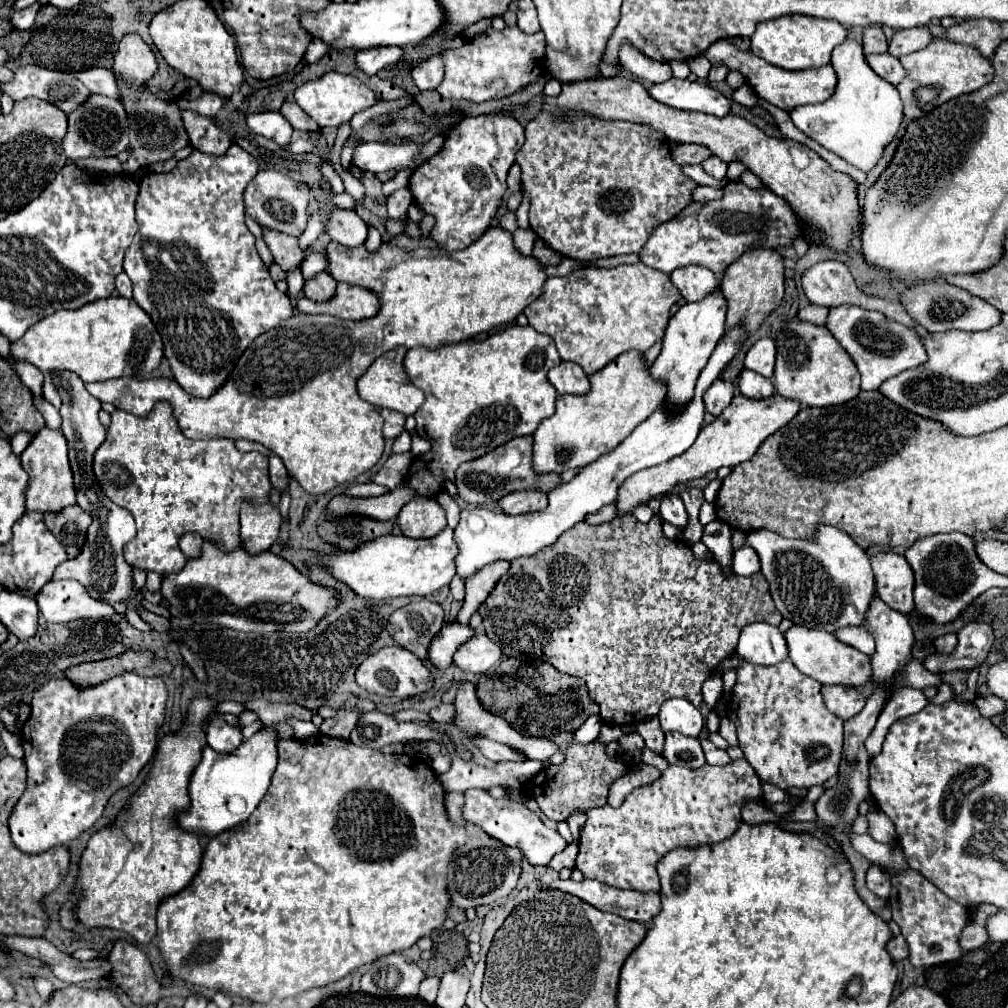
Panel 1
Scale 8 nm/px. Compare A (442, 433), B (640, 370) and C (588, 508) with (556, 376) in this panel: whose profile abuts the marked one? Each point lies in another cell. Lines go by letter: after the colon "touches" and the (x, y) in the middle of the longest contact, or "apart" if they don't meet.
A: touches (548, 378)
B: touches (578, 393)
C: apart

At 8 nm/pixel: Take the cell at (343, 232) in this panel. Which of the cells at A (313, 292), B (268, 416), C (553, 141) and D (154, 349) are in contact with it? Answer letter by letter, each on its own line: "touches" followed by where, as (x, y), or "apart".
A: apart
B: touches (344, 244)
C: apart
D: apart

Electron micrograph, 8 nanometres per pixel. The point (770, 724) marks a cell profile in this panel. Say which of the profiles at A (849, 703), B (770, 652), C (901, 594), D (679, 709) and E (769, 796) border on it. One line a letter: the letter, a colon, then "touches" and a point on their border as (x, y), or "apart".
A: touches (826, 706)
B: touches (762, 664)
C: apart
D: apart
E: touches (773, 784)

